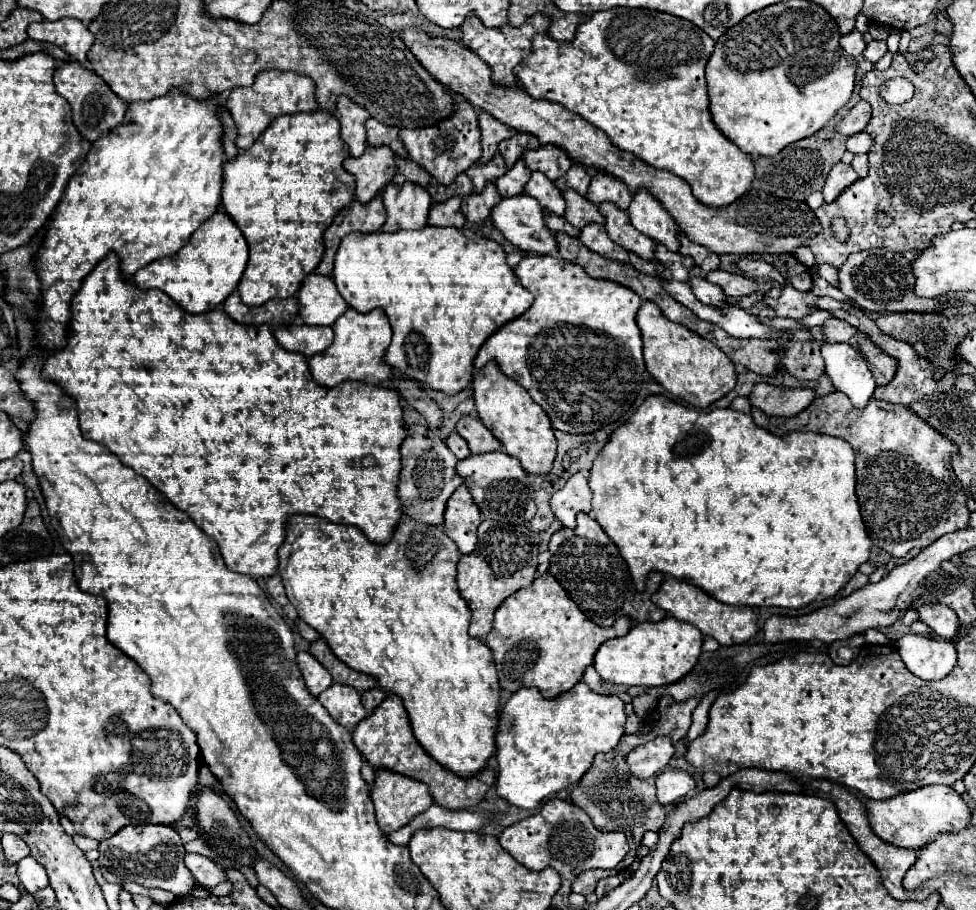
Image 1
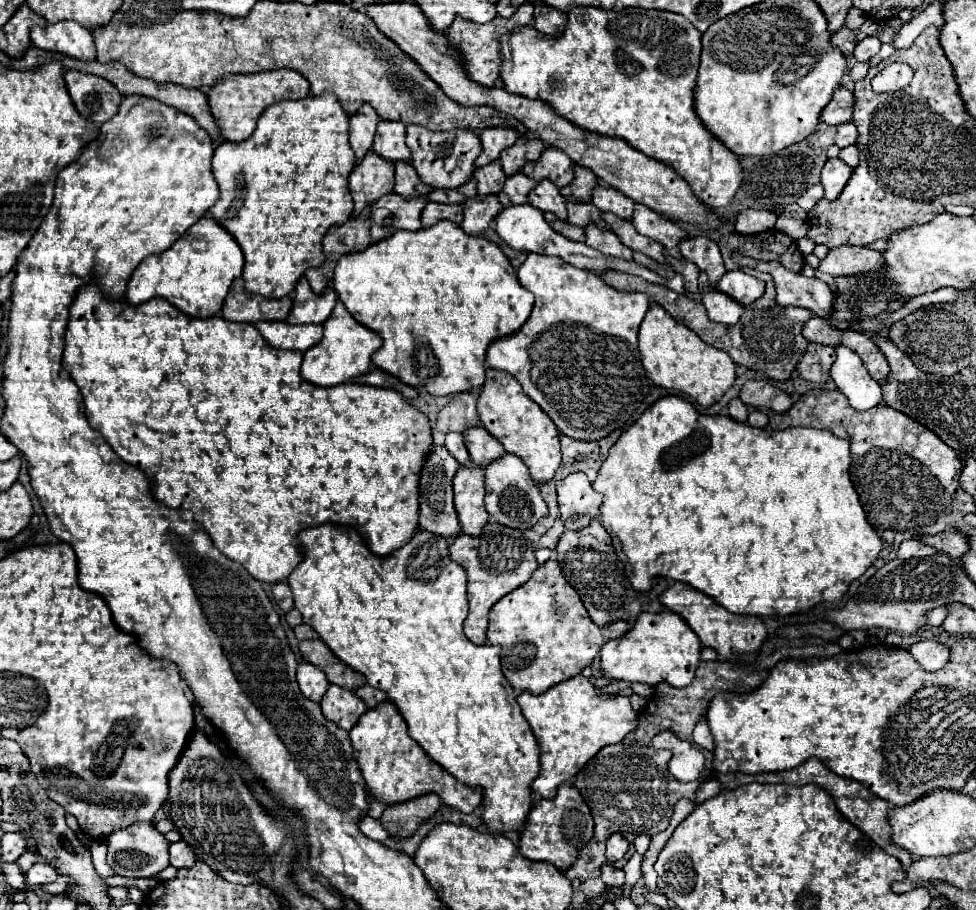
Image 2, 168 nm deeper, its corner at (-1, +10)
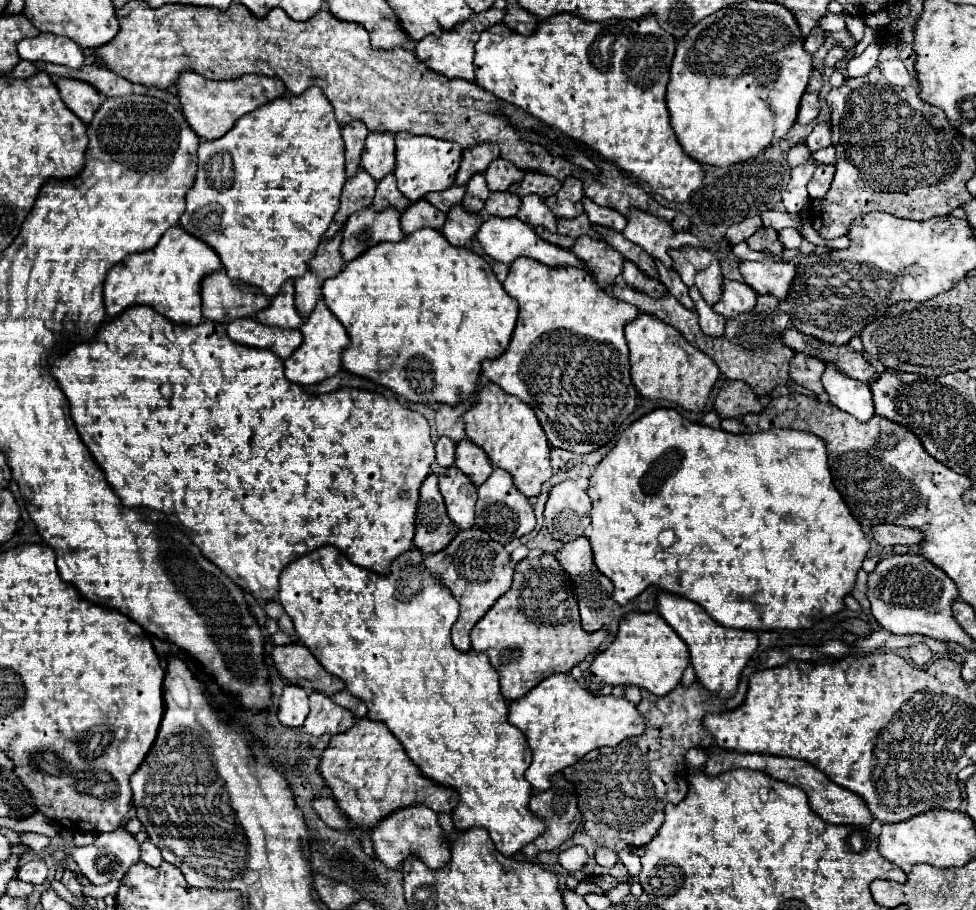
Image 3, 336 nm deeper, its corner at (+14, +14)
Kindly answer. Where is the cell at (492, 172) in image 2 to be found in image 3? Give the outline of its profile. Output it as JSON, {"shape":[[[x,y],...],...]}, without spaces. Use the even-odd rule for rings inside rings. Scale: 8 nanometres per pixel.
{"shape":[[[475,174],[469,184],[467,184],[467,192],[465,192],[465,198],[463,198],[463,208],[467,212],[473,212],[473,214],[479,214],[485,206],[485,200],[489,198],[489,188],[485,184],[485,176],[483,174]]]}

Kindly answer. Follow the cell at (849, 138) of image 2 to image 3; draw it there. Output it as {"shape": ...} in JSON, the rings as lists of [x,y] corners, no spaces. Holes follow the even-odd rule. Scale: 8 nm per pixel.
{"shape":[[[819,122],[815,126],[815,130],[807,138],[807,148],[811,152],[817,152],[817,150],[821,150],[825,146],[831,146],[831,126],[827,122]]]}

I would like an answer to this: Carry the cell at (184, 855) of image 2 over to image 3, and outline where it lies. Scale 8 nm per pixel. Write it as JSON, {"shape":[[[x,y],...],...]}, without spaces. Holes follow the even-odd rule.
{"shape":[[[149,840],[141,844],[141,862],[145,862],[147,866],[153,866],[153,868],[157,868],[163,862],[161,850],[153,842],[149,842]]]}

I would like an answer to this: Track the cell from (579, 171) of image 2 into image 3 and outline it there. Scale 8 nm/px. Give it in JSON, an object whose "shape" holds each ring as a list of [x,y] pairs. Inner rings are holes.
{"shape":[[[567,178],[555,196],[549,196],[545,204],[557,218],[575,218],[583,214],[583,184],[581,180]]]}

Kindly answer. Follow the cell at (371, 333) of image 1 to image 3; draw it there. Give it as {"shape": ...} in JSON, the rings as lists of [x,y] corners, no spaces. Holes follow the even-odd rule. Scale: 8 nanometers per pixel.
{"shape":[[[323,300],[317,302],[317,308],[311,312],[309,320],[305,320],[299,330],[303,334],[303,344],[285,360],[285,378],[295,384],[311,386],[335,376],[341,370],[341,352],[347,348],[349,336]]]}

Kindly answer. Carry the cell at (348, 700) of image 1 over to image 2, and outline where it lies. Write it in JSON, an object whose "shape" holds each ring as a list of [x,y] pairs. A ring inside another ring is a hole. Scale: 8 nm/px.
{"shape":[[[336,684],[328,686],[328,692],[322,696],[320,706],[324,716],[342,726],[344,730],[350,730],[368,710],[364,700],[360,700],[354,692],[348,692],[348,688],[340,688]]]}

